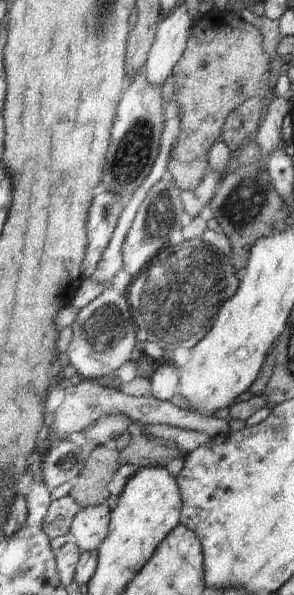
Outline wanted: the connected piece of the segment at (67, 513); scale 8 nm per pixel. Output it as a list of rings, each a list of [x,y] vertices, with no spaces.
[[[71,495],[53,500],[42,523],[45,536],[50,540],[69,533],[73,518],[79,510],[80,507]]]

